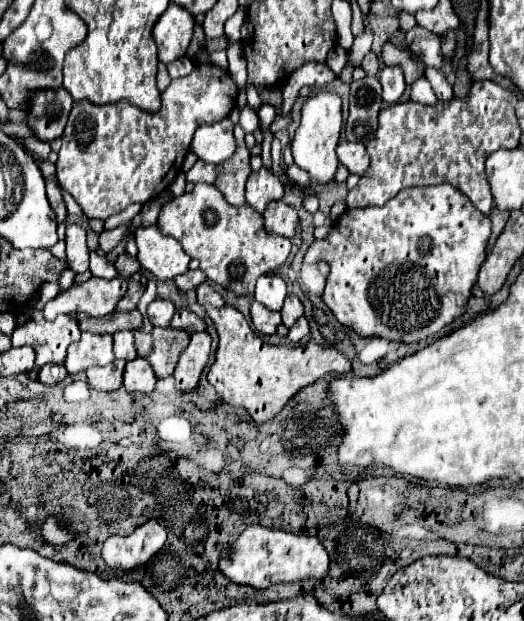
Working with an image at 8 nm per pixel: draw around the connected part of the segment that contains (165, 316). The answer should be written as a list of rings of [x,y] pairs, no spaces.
[[[155,299],[147,307],[147,317],[153,327],[167,327],[173,319],[173,313],[175,313],[175,305],[165,299]]]

